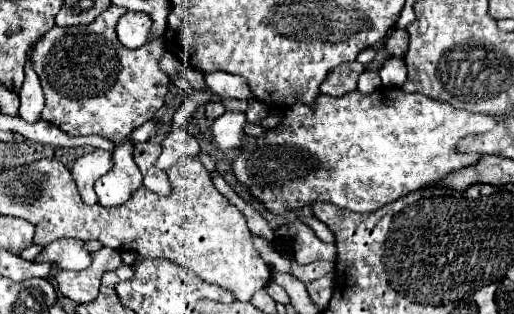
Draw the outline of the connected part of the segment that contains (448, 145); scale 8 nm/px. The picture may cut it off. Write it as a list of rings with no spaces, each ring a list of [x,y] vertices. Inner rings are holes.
[[[379,88],[375,94],[359,94],[359,90],[333,98],[319,96],[315,106],[297,102],[291,106],[277,128],[265,130],[263,136],[243,136],[243,148],[233,158],[231,168],[239,184],[243,184],[265,210],[283,216],[289,210],[301,210],[313,202],[331,202],[353,212],[373,212],[395,202],[419,188],[425,188],[449,172],[457,172],[481,158],[481,154],[459,154],[455,148],[467,134],[487,132],[495,126],[495,116],[471,114],[455,110],[447,102],[433,100],[425,94],[409,94],[401,88]]]

